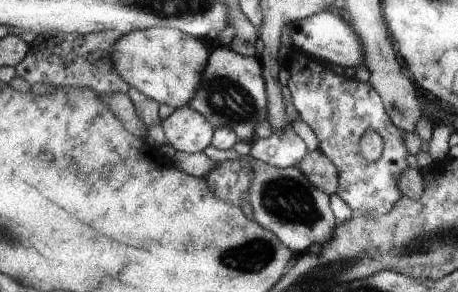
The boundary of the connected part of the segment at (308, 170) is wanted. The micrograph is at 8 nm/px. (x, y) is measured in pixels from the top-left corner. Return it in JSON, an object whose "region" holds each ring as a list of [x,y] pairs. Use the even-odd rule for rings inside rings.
{"region":[[[319,150],[309,151],[297,166],[307,180],[325,194],[331,196],[338,189],[338,172],[336,166]]]}

